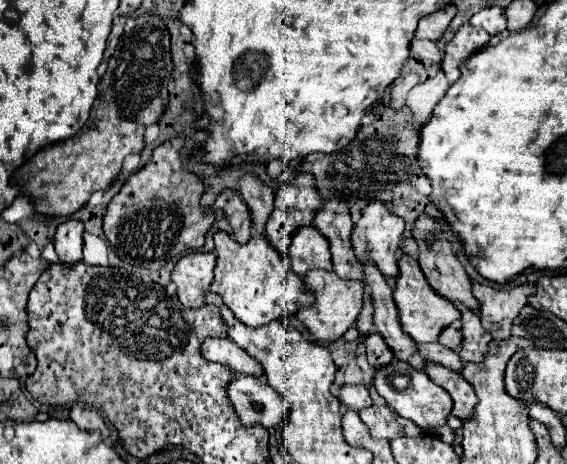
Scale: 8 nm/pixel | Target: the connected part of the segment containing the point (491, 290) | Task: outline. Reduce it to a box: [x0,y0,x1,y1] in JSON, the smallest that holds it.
[472,282,536,340]

